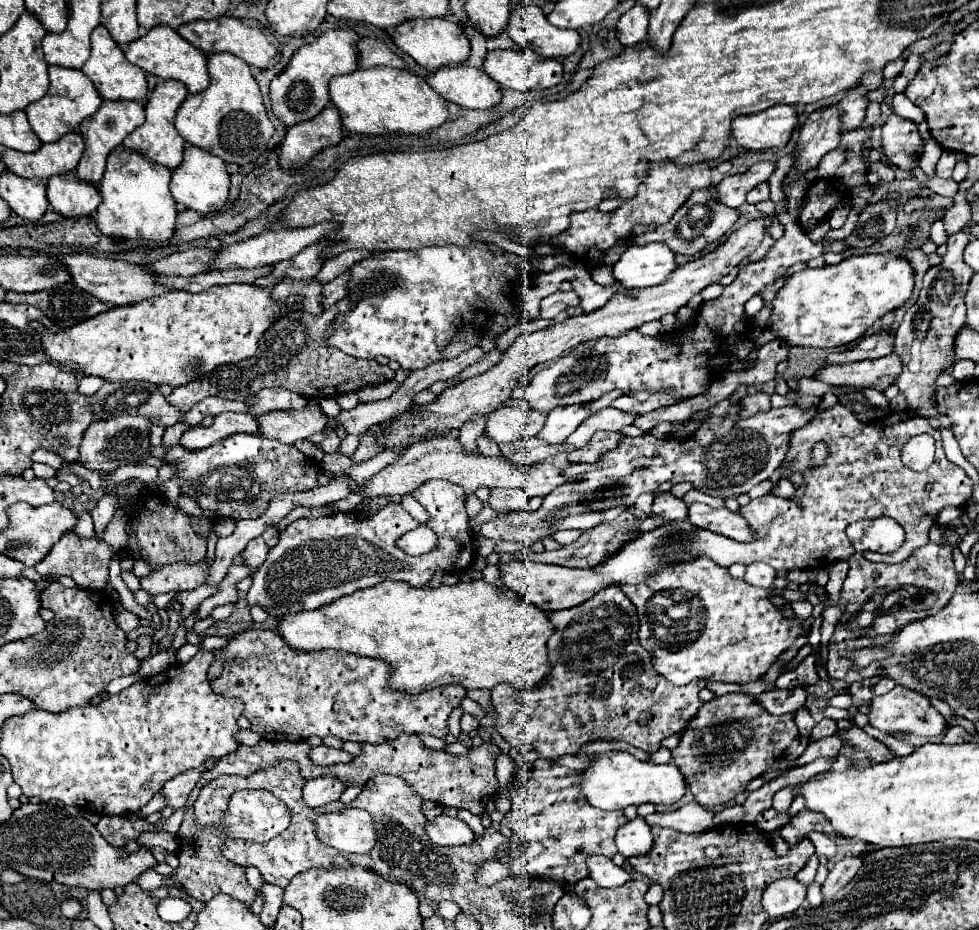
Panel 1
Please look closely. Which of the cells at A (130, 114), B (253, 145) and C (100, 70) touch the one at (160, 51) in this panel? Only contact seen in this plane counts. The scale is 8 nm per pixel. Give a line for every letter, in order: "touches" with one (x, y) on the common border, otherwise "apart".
A: apart
B: touches (208, 76)
C: touches (133, 64)

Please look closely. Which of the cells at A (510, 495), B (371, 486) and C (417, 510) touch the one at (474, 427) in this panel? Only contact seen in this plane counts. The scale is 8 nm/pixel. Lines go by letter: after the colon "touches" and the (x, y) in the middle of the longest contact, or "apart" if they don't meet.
A: apart
B: touches (466, 450)
C: apart

